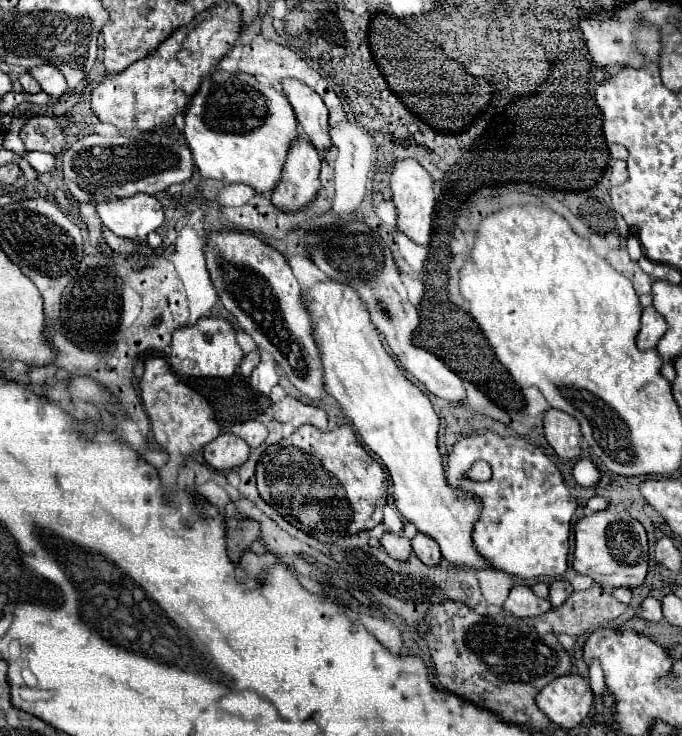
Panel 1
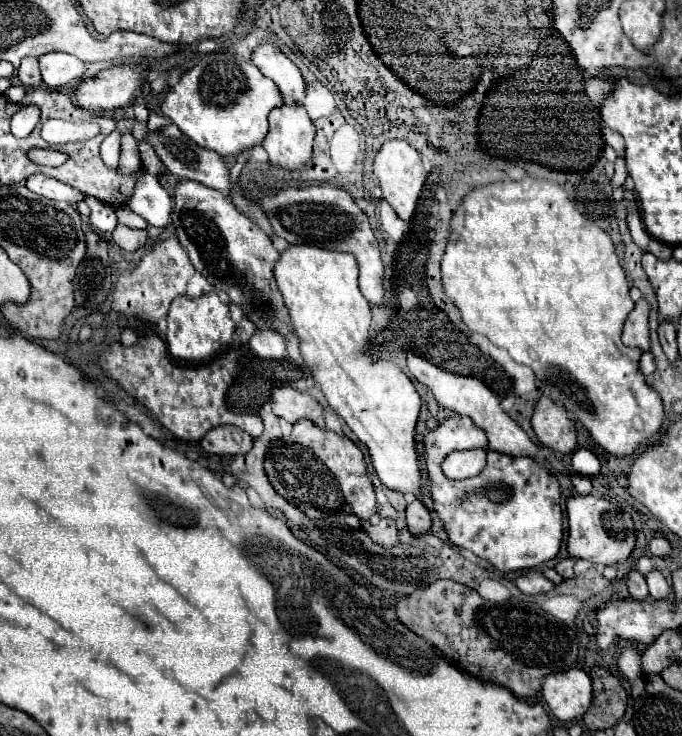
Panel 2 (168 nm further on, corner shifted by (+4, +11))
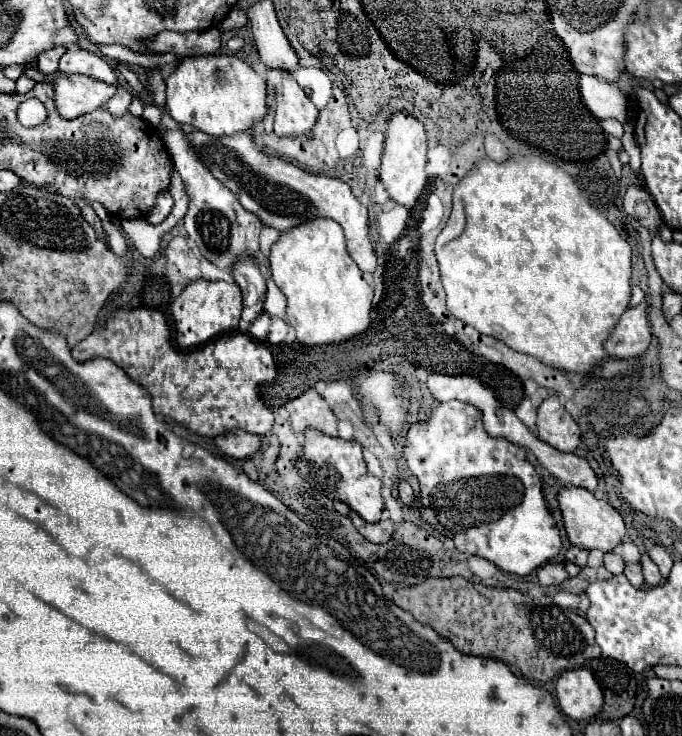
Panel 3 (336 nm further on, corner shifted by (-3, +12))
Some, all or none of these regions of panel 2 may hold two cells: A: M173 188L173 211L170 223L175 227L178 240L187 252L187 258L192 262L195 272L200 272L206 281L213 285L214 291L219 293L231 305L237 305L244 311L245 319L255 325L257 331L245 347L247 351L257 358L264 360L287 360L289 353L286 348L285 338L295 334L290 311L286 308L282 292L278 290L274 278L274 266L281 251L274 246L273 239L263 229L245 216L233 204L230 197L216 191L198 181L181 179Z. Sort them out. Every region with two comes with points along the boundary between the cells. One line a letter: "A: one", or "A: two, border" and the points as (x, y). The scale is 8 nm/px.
A: two, border (257, 330), (268, 328), (276, 331), (284, 338)

